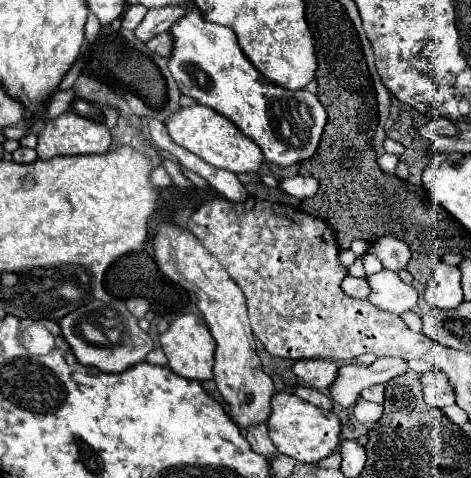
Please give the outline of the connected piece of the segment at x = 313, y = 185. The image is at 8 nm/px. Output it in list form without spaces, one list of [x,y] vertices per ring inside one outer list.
[[[294,176],[294,178],[286,178],[286,180],[280,180],[280,190],[286,192],[288,196],[294,196],[298,200],[306,200],[306,198],[312,198],[316,196],[318,192],[318,182],[310,176]]]

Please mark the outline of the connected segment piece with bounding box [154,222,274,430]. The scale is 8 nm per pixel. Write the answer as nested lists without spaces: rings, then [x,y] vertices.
[[[158,224],[154,236],[154,250],[162,274],[198,296],[198,308],[204,314],[206,324],[218,344],[214,352],[214,380],[220,396],[230,406],[230,420],[242,430],[248,430],[256,424],[266,424],[266,420],[270,418],[274,386],[272,378],[262,370],[262,362],[256,354],[256,342],[250,330],[242,290],[226,274],[218,260],[210,252],[206,252],[206,248],[196,240],[196,236],[180,230],[174,224]]]

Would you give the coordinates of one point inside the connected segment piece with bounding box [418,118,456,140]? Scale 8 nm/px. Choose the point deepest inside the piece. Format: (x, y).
(432, 130)

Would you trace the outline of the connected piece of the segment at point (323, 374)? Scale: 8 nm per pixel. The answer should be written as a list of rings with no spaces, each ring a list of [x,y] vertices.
[[[308,358],[308,360],[296,362],[296,366],[292,370],[300,378],[300,382],[304,382],[306,386],[316,388],[320,392],[326,392],[328,386],[336,378],[338,364],[332,362],[332,360],[310,360]]]

